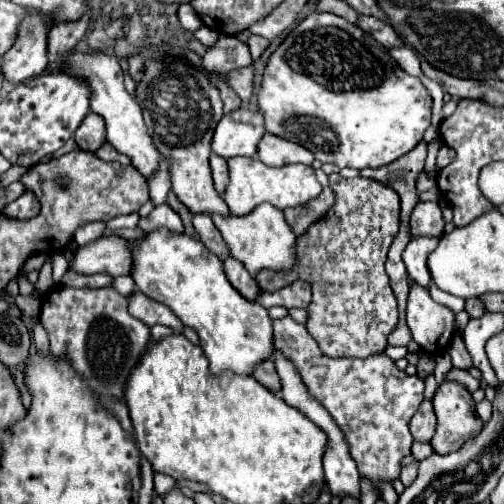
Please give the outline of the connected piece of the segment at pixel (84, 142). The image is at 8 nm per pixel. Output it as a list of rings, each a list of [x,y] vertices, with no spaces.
[[[90,112],[86,116],[86,120],[78,126],[74,138],[76,138],[76,144],[78,144],[80,150],[88,150],[88,152],[98,150],[106,142],[104,120],[98,114],[92,114]]]

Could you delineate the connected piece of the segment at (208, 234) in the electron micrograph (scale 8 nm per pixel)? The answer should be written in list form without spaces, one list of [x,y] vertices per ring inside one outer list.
[[[208,214],[194,216],[194,228],[196,228],[198,238],[204,242],[204,246],[208,246],[210,252],[214,252],[220,260],[226,260],[230,256],[230,250],[228,250],[224,238],[220,236],[218,228],[214,226],[214,222]]]

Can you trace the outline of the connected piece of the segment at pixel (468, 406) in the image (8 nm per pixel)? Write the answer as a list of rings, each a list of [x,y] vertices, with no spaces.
[[[442,382],[442,386],[436,390],[434,394],[434,410],[438,416],[438,426],[436,426],[436,434],[432,438],[432,448],[436,454],[450,454],[462,448],[464,442],[472,440],[476,434],[480,434],[482,430],[482,420],[474,414],[474,400],[470,396],[470,392],[458,384],[458,382]]]

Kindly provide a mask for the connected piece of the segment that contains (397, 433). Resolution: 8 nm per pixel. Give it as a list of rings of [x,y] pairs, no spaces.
[[[290,316],[274,320],[272,340],[274,346],[296,364],[312,396],[332,414],[346,434],[350,454],[360,474],[368,476],[374,484],[382,478],[390,482],[396,480],[400,476],[402,458],[410,454],[412,436],[408,422],[424,400],[424,382],[418,376],[400,372],[386,354],[372,354],[368,358],[328,358],[320,352],[306,326],[294,322]]]

